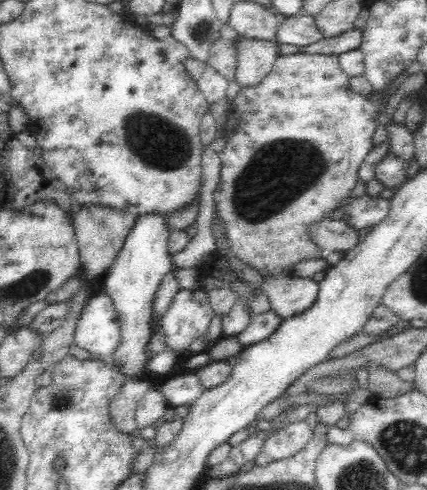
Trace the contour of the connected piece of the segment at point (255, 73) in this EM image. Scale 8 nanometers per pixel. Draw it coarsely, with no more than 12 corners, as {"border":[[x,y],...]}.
{"border":[[243,39],[235,81],[256,87],[271,72],[277,41]]}

